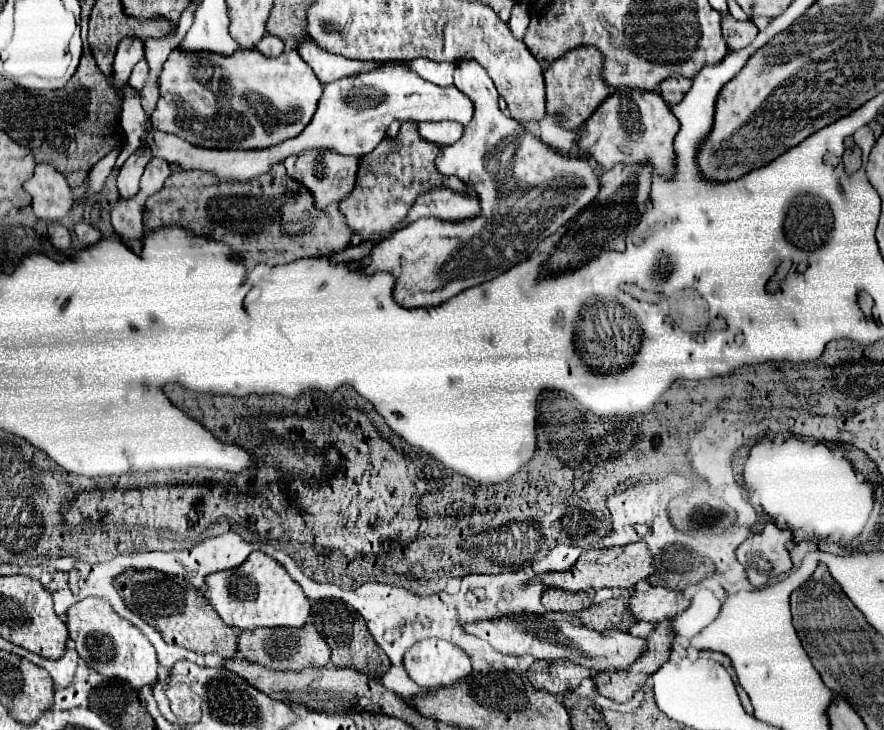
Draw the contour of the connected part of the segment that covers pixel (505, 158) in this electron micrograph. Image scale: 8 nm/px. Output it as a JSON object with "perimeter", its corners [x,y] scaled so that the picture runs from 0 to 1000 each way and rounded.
{"perimeter":[[[519,85],[515,88],[515,118],[528,129],[537,142],[537,159],[526,175],[524,186],[510,197],[501,200],[492,225],[501,238],[515,238],[528,249],[544,274],[544,293],[526,304],[501,304],[494,299],[476,299],[463,310],[445,318],[433,332],[424,334],[417,345],[417,362],[408,364],[411,375],[440,373],[447,378],[445,411],[458,422],[472,419],[494,419],[506,408],[519,403],[526,395],[540,392],[549,384],[574,373],[578,364],[592,359],[596,348],[607,340],[607,332],[623,323],[632,310],[648,299],[657,285],[662,285],[678,260],[678,244],[671,238],[666,219],[632,214],[619,203],[610,189],[594,181],[594,175],[580,162],[564,151],[564,129],[553,107],[553,101],[542,90],[542,85]]]}

